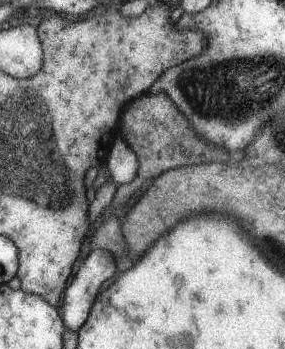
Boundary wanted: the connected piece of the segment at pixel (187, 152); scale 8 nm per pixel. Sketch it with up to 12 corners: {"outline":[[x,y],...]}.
{"outline":[[166,92],[126,103],[120,136],[137,177],[114,207],[172,168],[229,162]]}

